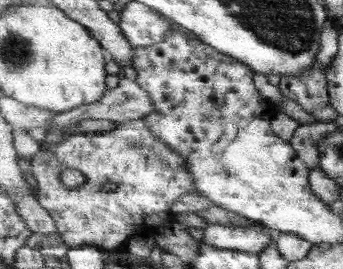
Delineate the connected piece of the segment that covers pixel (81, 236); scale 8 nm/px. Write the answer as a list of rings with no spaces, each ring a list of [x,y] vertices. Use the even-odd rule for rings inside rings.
[[[131,120],[123,123],[117,123],[114,129],[109,131],[104,131],[101,133],[74,133],[72,135],[65,135],[64,141],[60,141],[58,144],[50,145],[43,144],[43,148],[38,154],[32,158],[32,173],[34,173],[35,180],[38,182],[38,195],[36,198],[41,202],[41,205],[49,210],[57,222],[57,227],[59,234],[66,241],[66,244],[71,248],[80,248],[81,246],[97,246],[99,249],[103,250],[116,250],[120,247],[125,247],[128,240],[132,236],[137,236],[140,234],[148,233],[153,231],[155,228],[175,220],[175,214],[173,212],[173,204],[182,199],[188,194],[198,193],[196,190],[196,185],[193,179],[193,174],[187,165],[187,160],[178,152],[175,151],[166,142],[160,140],[151,129],[151,126],[144,120]],[[72,168],[74,170],[79,170],[87,179],[79,186],[80,188],[74,188],[70,190],[63,183],[63,172]],[[105,182],[113,182],[117,185],[117,189],[113,192],[105,192],[103,190],[102,184]]]

